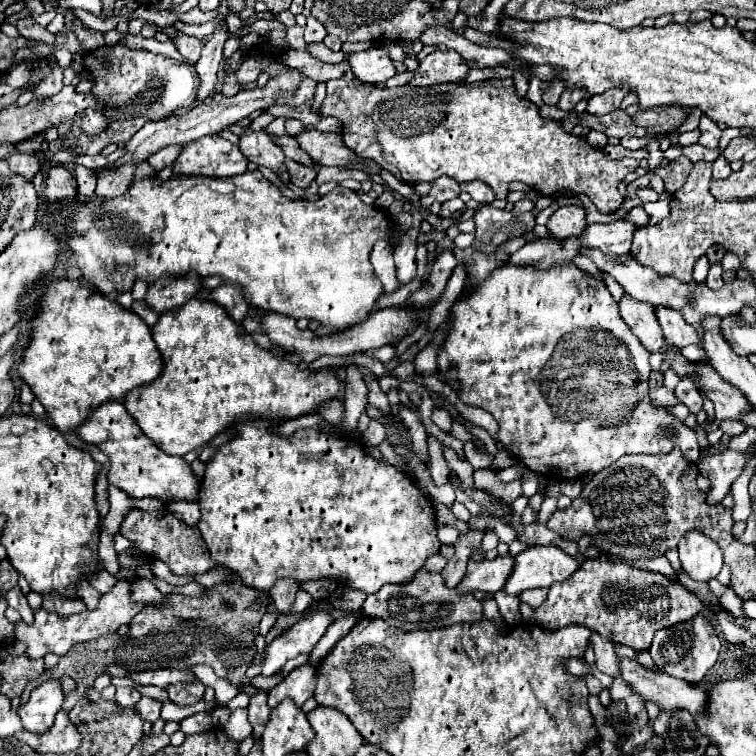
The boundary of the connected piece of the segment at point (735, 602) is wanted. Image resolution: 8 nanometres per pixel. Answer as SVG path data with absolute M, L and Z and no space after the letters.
M731 586L727 588L727 594L725 596L721 596L719 598L721 600L721 604L735 616L735 618L745 618L745 612L743 612L743 604L741 604L741 600L737 598L737 596L733 596L733 592L731 592Z

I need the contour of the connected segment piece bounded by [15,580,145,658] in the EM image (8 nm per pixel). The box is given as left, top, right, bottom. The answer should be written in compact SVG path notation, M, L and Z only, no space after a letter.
M119 580L107 594L101 596L95 610L87 610L83 614L73 614L73 616L61 618L55 612L47 612L45 608L39 608L35 612L35 622L33 624L19 622L15 626L15 638L19 642L27 644L29 658L43 658L49 652L53 652L57 656L63 656L77 642L89 642L89 640L99 638L103 634L115 632L119 626L129 626L133 616L139 614L143 608L145 608L145 602L131 600L131 582L129 580Z

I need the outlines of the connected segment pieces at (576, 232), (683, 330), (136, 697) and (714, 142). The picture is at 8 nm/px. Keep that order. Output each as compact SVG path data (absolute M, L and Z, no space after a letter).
M563 206L547 222L549 232L561 240L571 236L581 236L585 226L587 226L585 210L579 206Z
M659 306L655 310L655 314L657 314L657 320L659 320L669 344L673 344L677 348L697 344L697 334L693 334L693 328L683 320L681 314L677 314L677 310Z
M117 688L117 692L115 692L115 702L121 708L135 706L139 700L141 700L141 694L135 688Z
M703 116L701 124L699 124L699 130L701 130L701 138L699 138L701 146L705 146L705 148L717 148L719 146L721 130L719 130L719 126L711 118Z

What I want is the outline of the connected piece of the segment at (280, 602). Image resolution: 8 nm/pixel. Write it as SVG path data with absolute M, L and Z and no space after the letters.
M281 578L277 582L277 586L273 586L273 590L269 590L269 596L273 596L273 602L275 602L275 608L283 614L287 612L291 606L293 606L293 600L295 600L295 594L299 590L299 582L295 578Z

